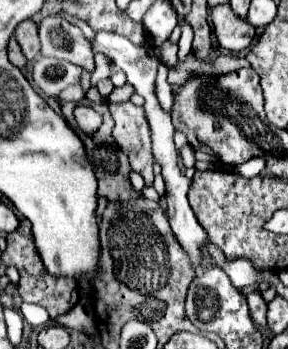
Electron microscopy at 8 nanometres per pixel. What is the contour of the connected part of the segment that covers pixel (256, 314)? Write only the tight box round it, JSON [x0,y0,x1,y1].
[248,292,268,324]

